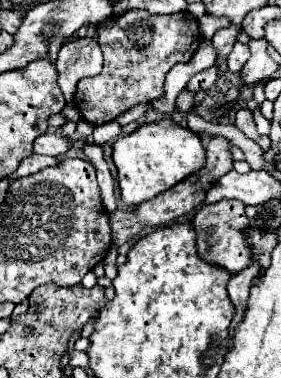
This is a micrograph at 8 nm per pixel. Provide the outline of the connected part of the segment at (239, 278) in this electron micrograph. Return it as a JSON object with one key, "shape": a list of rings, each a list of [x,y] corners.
{"shape":[[[250,263],[244,271],[232,275],[232,279],[228,281],[228,295],[236,307],[236,315],[232,319],[232,327],[230,327],[230,335],[234,335],[234,327],[236,323],[240,323],[240,319],[244,317],[246,311],[246,301],[248,301],[248,291],[252,287],[252,279],[258,275],[260,267],[258,263]]]}

